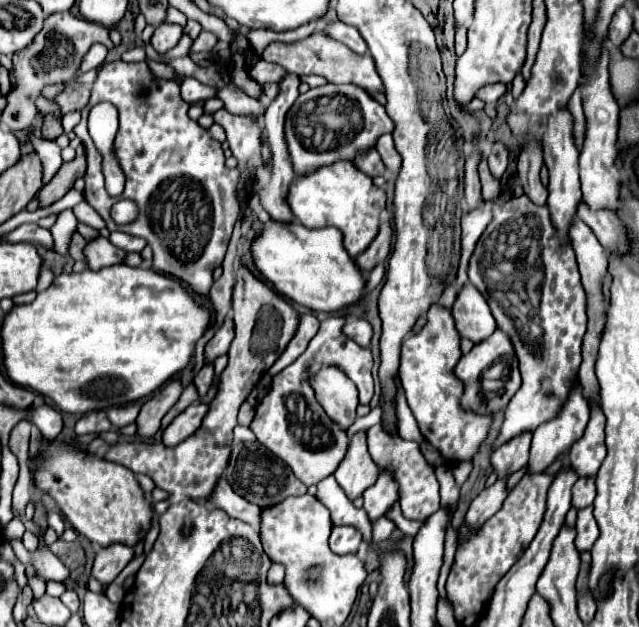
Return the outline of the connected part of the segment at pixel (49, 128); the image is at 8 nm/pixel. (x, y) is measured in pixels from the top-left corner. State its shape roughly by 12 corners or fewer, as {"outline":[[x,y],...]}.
{"outline":[[47,116],[43,136],[55,140],[63,128],[61,118]]}

